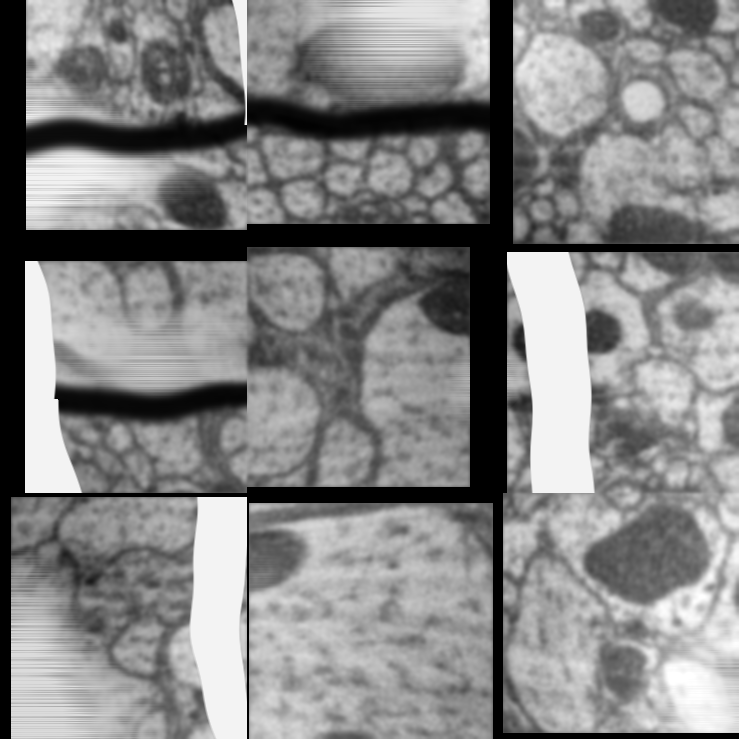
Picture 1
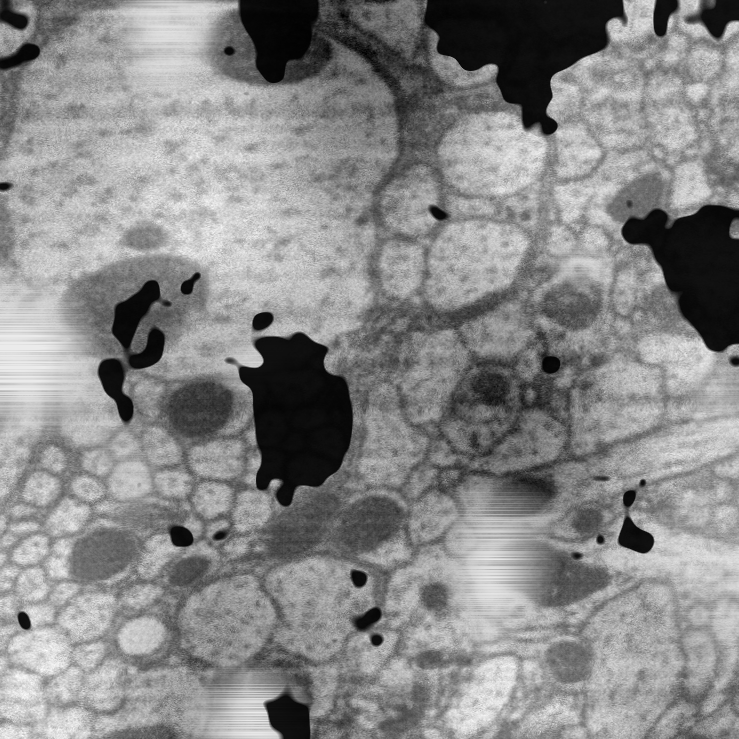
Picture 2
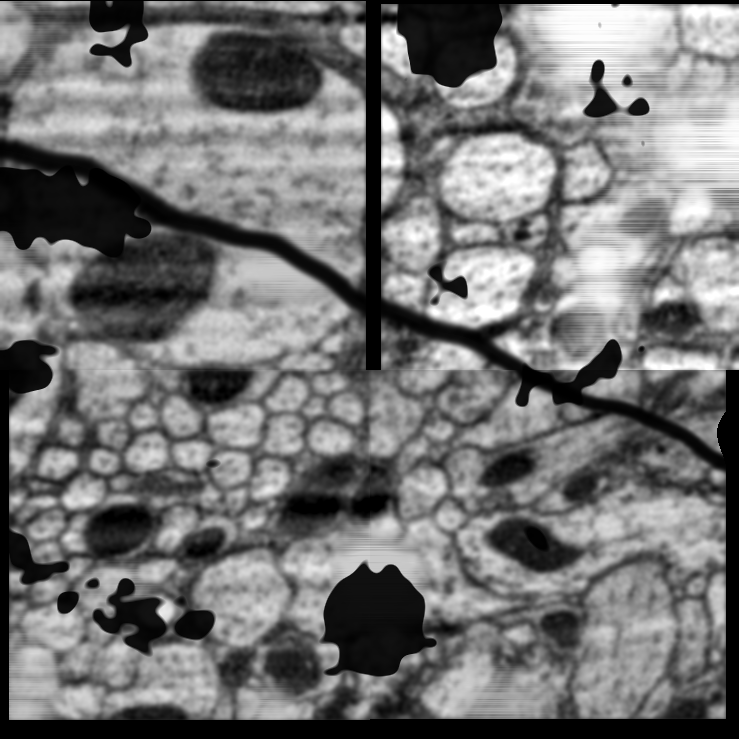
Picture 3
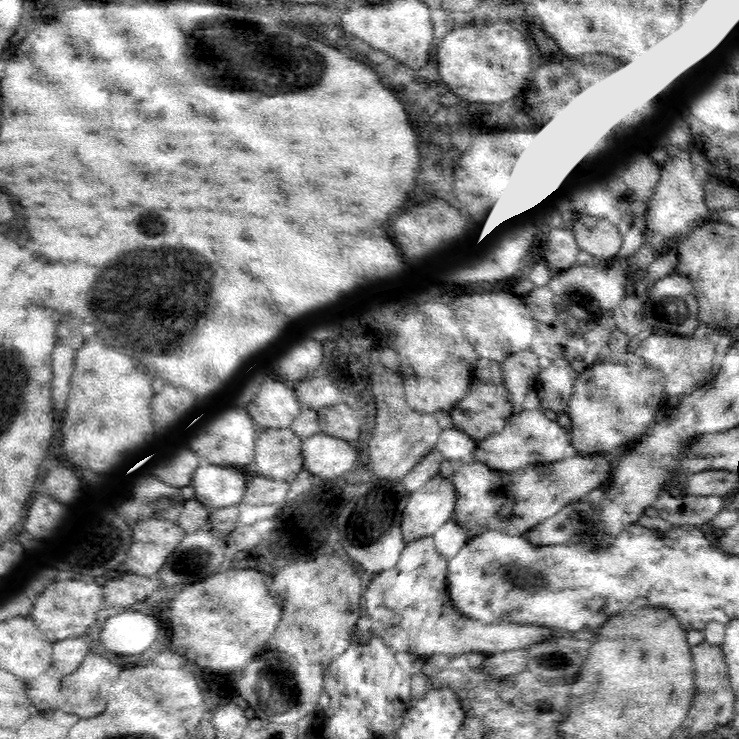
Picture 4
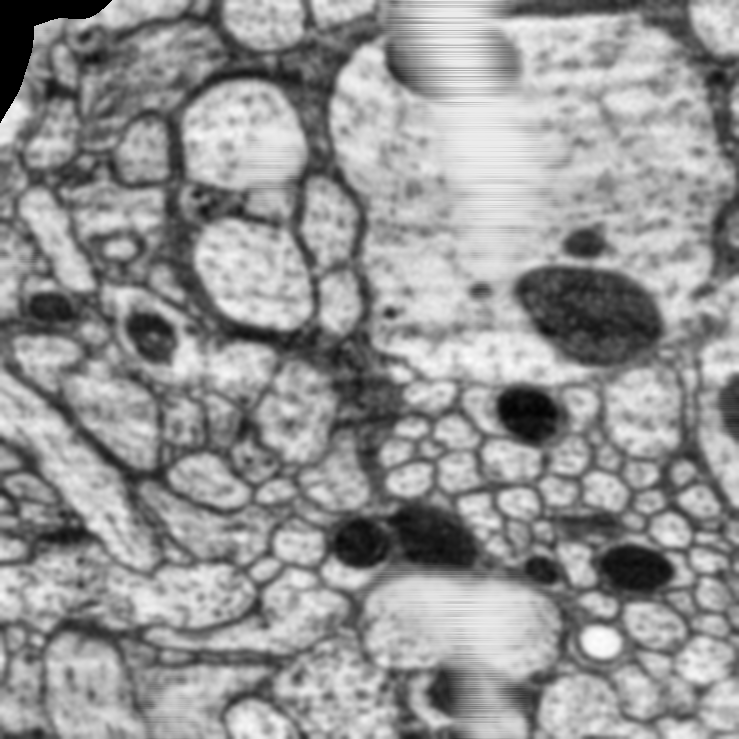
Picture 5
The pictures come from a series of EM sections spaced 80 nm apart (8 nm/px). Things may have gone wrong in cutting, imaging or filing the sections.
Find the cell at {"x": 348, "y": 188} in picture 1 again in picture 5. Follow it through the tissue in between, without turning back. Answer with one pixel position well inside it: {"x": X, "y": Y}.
{"x": 562, "y": 491}

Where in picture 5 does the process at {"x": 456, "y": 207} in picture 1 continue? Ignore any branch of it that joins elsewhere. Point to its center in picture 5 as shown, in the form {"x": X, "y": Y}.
{"x": 671, "y": 529}

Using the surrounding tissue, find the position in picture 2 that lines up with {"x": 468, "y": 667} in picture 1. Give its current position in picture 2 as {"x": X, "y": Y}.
{"x": 52, "y": 148}

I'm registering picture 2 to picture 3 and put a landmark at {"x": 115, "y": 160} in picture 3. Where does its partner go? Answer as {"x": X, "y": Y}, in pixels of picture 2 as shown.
{"x": 131, "y": 133}

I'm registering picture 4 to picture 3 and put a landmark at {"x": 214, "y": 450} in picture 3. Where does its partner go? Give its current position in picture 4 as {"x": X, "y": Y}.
{"x": 192, "y": 459}

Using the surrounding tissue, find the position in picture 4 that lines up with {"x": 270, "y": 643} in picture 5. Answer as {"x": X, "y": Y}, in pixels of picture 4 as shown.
{"x": 421, "y": 639}

